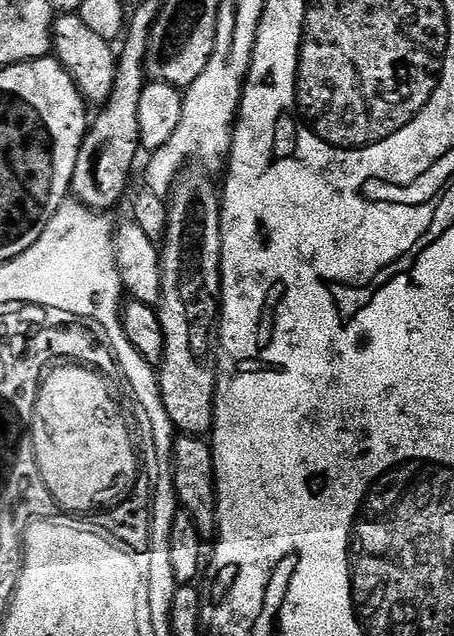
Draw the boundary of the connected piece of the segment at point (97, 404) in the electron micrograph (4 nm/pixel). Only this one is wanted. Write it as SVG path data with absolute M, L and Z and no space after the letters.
M57 364L53 368L49 375L45 374L40 379L31 415L33 458L37 461L37 474L62 511L91 512L87 510L93 510L96 506L108 507L118 501L117 493L139 474L139 455L133 447L130 429L125 425L125 414L113 400L114 391L89 367Z

